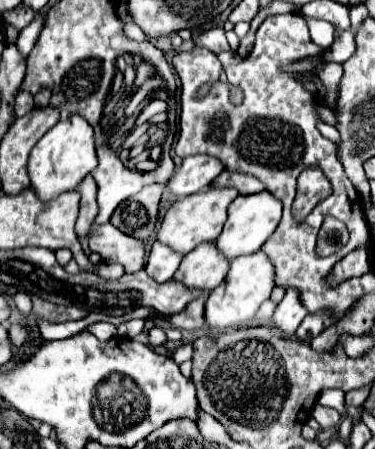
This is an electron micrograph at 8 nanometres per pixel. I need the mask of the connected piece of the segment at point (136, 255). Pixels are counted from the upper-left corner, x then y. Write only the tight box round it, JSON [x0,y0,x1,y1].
[90,223,146,273]

